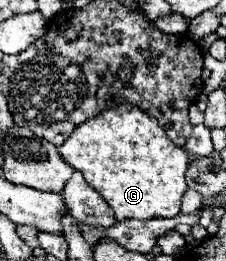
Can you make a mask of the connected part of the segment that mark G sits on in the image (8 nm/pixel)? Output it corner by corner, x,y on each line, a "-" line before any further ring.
120,104
104,114
94,116
92,120
82,122
74,128
74,132
68,136
68,140
58,148
60,156
78,172
82,172
84,180
108,202
108,206
114,210
116,220
150,220
150,218
172,218
180,212
180,200
186,192
186,168
188,168
188,152
184,148
178,148
170,142
164,128
148,116
142,108
136,108
134,104

